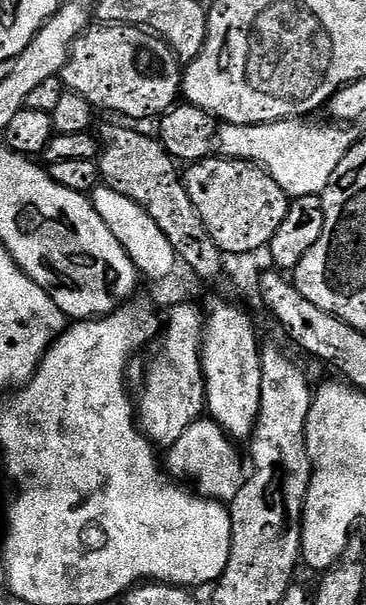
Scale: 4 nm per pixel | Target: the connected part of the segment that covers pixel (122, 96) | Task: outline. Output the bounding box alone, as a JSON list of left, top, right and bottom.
[60,23,183,119]

